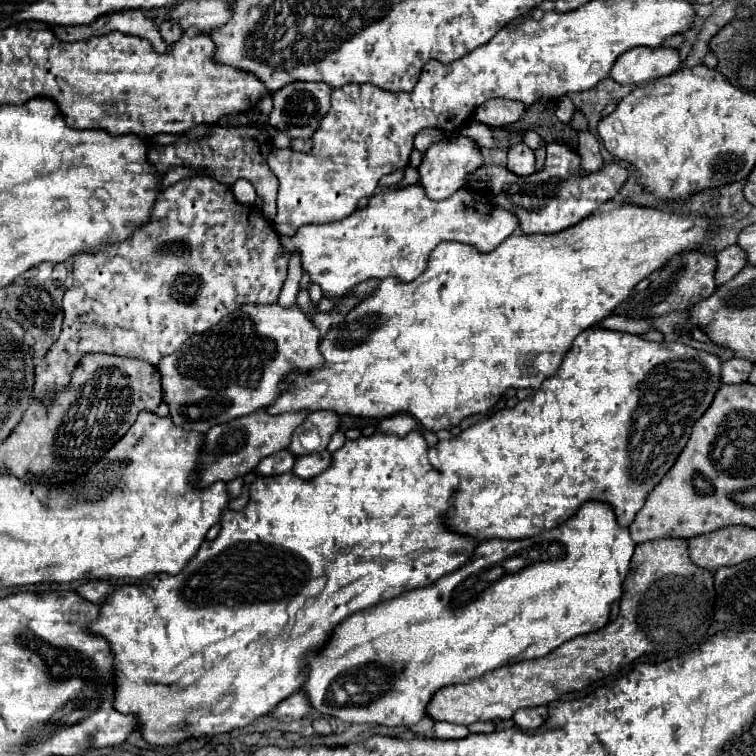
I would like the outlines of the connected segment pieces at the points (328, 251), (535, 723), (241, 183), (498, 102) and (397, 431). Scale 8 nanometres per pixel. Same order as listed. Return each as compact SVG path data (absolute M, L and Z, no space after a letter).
M412 184L412 186L394 186L382 194L372 196L366 208L352 212L340 222L328 222L324 226L308 224L300 228L300 234L296 234L296 238L280 238L280 240L284 240L284 250L288 250L288 254L292 252L302 254L302 268L310 274L312 284L318 284L326 296L340 298L352 286L364 282L366 278L384 280L388 276L396 276L404 282L418 278L426 270L432 250L444 240L458 240L458 242L474 244L482 252L492 252L518 228L520 222L512 212L498 206L490 207L487 193L462 187L446 200L430 200L420 184Z
M536 706L536 708L520 708L514 712L512 720L520 728L538 728L546 718L546 706Z
M236 180L236 182L232 184L232 192L236 194L236 198L240 198L240 202L254 204L254 200L256 200L256 190L254 190L252 184L246 182L246 180Z
M492 98L476 110L476 118L488 126L508 126L508 124L518 122L520 116L524 114L524 110L526 110L526 106L518 100Z
M396 414L390 418L380 420L378 430L386 432L386 434L394 434L394 436L404 436L408 432L412 432L412 428L416 428L416 420L408 414Z

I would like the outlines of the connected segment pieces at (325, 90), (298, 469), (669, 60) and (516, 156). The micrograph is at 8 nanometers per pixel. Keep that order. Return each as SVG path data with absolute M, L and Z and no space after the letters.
M292 82L272 94L274 110L268 118L268 124L272 124L278 130L284 130L290 138L312 138L322 118L330 112L332 106L332 86L324 82Z
M328 450L318 452L318 454L298 456L296 466L294 466L294 474L300 478L314 478L314 476L322 474L330 464L332 464L332 454Z
M638 46L620 56L620 62L612 68L612 78L620 84L644 84L656 78L674 74L680 68L680 52L676 48L648 48Z
M514 144L508 150L508 170L518 174L518 176L528 176L532 174L536 168L536 158L534 158L534 150L528 148L526 144Z

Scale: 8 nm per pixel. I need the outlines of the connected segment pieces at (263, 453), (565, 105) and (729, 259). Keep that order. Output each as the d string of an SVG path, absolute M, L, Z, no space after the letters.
M256 410L252 414L234 418L226 424L216 424L206 434L206 446L200 464L200 486L210 486L212 482L224 480L230 482L238 476L248 474L258 466L258 462L270 454L276 454L290 446L296 428L308 418L310 412L286 412L286 414L268 414L266 410Z
M560 96L558 98L558 104L556 104L556 116L558 120L570 120L572 118L572 112L574 112L574 104L568 96Z
M730 246L716 254L716 262L716 286L722 286L746 266L746 254L738 246Z

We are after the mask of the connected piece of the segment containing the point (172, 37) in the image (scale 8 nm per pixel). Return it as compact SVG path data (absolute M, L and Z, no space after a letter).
M166 18L166 20L160 24L160 34L162 34L162 38L166 40L166 44L176 42L176 38L180 38L182 32L184 32L182 26L180 26L178 22L174 22L174 20L168 20L168 18Z

